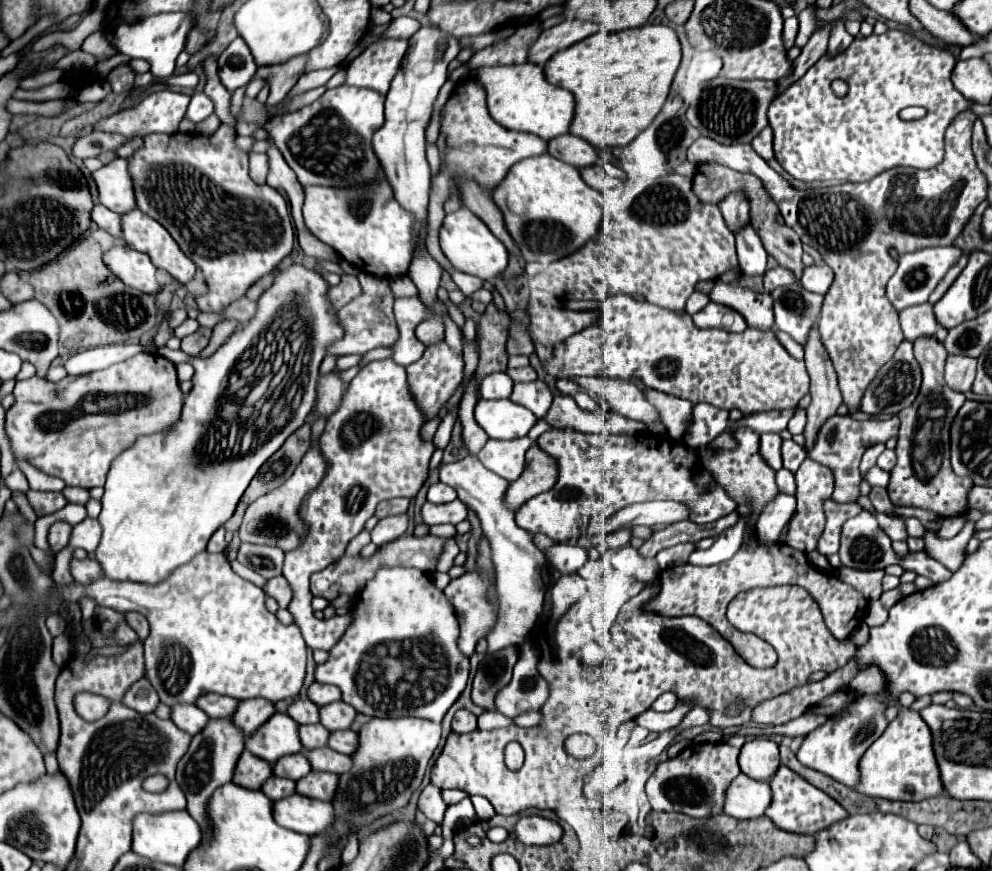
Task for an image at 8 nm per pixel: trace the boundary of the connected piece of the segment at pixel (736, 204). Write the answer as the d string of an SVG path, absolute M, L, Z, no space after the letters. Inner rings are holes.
M730 195L724 201L720 201L720 211L724 215L726 225L732 229L732 233L738 233L738 229L744 229L744 225L750 225L748 219L748 203L742 195Z

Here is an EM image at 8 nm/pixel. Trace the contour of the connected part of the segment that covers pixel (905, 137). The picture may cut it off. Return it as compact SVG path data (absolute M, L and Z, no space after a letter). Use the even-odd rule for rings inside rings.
M890 29L884 35L870 35L856 39L842 55L822 57L812 65L804 77L784 89L768 108L768 122L774 131L774 153L778 163L796 179L802 181L870 181L878 173L892 167L918 167L932 169L944 157L944 131L948 123L970 107L950 81L950 73L956 59L950 51L932 47L916 39L908 31ZM840 77L848 83L848 93L836 97L830 83ZM920 105L926 109L926 117L904 121L900 111L904 107Z

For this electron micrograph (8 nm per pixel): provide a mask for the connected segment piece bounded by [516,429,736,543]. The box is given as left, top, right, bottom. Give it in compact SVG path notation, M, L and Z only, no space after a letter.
M550 429L544 435L540 435L536 443L542 451L546 451L552 459L556 459L558 481L550 491L544 491L544 493L528 499L516 511L516 525L526 529L528 533L546 533L548 537L552 537L558 543L580 539L584 535L586 523L592 517L596 517L596 513L610 517L628 505L654 501L654 499L672 499L672 501L686 503L692 511L690 521L694 521L694 523L710 523L736 509L736 503L726 495L726 491L720 485L716 485L706 495L700 493L700 489L690 481L690 475L696 469L696 449L690 449L688 445L678 443L668 437L646 435L646 433L604 437L604 435L586 435L586 433L574 431L574 429Z

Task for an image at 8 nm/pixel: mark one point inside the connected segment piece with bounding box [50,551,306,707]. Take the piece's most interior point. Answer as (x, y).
(210, 632)

